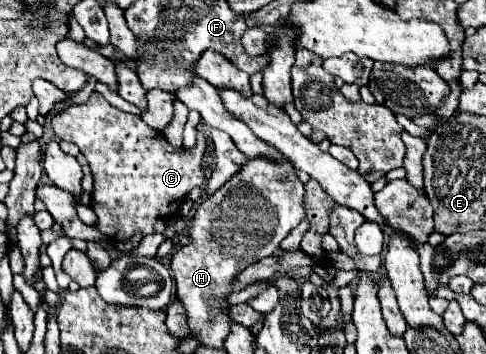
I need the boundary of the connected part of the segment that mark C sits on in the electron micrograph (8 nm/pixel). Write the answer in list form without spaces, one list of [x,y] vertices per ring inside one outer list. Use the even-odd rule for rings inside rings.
[[[93,92],[93,96],[85,104],[73,104],[55,114],[51,128],[57,138],[77,144],[81,154],[87,158],[93,172],[93,192],[89,206],[97,214],[95,228],[113,242],[127,242],[137,232],[143,236],[155,234],[155,222],[169,220],[173,214],[177,214],[187,194],[197,186],[203,188],[207,182],[203,170],[207,140],[203,134],[197,136],[197,144],[193,148],[173,148],[161,132],[151,130],[151,126],[147,126],[139,116],[113,108],[99,92]]]

